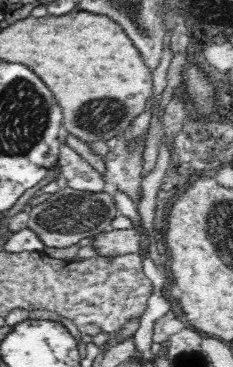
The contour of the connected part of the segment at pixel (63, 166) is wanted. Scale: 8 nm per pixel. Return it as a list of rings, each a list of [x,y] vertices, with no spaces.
[[[66,142],[60,144],[60,175],[67,180],[67,186],[74,190],[102,192],[105,177],[96,171],[80,154],[69,148]]]

